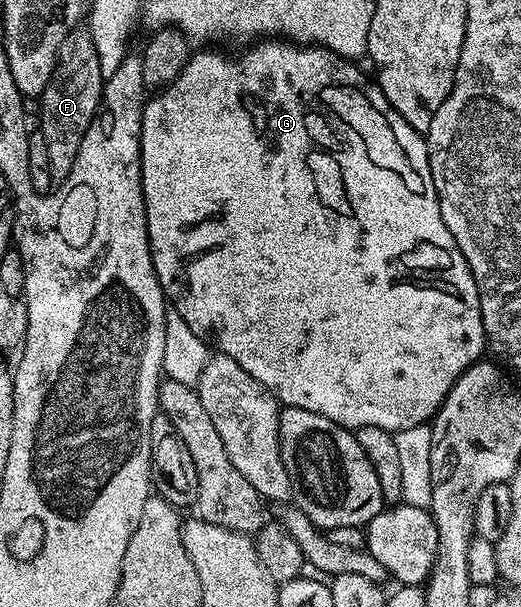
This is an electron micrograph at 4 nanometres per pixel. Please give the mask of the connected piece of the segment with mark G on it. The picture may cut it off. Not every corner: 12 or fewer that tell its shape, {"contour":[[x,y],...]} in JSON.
{"contour":[[322,46],[141,121],[161,291],[282,407],[486,353],[426,139]]}

